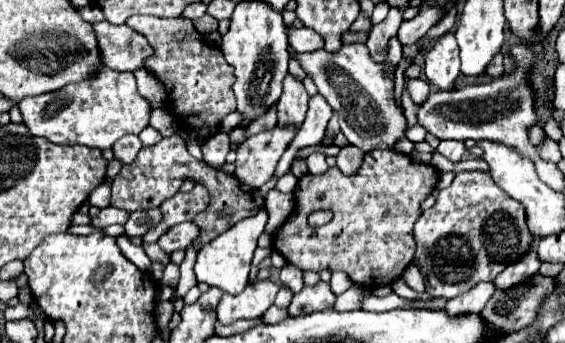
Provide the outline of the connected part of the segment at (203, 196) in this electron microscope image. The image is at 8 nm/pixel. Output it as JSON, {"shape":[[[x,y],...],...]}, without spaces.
{"shape":[[[194,186],[192,192],[178,192],[174,194],[170,200],[160,204],[162,210],[162,222],[158,226],[154,226],[142,240],[146,244],[154,244],[170,226],[184,222],[184,220],[192,220],[194,214],[200,214],[204,208],[208,206],[208,194],[204,190],[204,186]]]}

